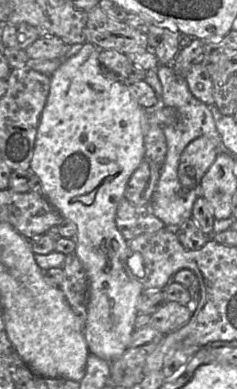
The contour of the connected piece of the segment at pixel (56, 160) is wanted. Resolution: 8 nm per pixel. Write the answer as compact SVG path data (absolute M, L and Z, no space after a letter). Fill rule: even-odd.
M90 42L83 43L80 51L76 54L63 59L62 64L50 76L49 95L46 100L45 107L41 113L33 156L30 162L30 170L35 173L41 180L43 195L57 209L64 219L71 220L77 226L75 236L76 249L74 254L79 258L82 266L85 269L89 283L89 298L87 304L87 320L84 327L84 336L90 353L97 357L112 362L120 358L128 348L133 332L135 331L135 320L138 316L137 303L145 289L142 284L134 279L130 279L125 270L125 260L127 259L127 241L118 231L115 224L115 216L119 203L124 199L126 185L145 157L144 136L148 131L149 124L172 125L178 120L178 111L172 107L163 105L155 106L154 108L142 108L135 98L131 95L128 88L120 81L106 77L100 70L98 55L101 49L97 48Z

